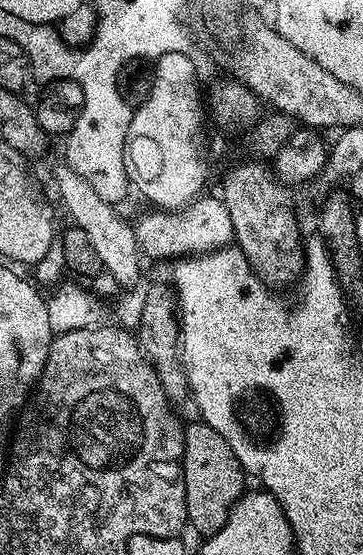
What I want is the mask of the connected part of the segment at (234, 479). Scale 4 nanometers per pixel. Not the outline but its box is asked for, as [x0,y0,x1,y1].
[182,421,248,537]

